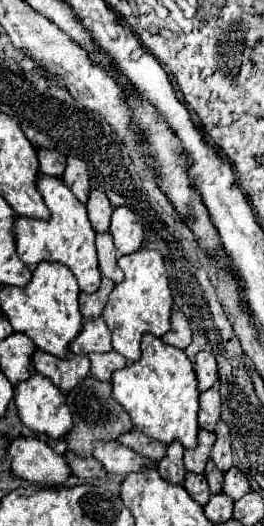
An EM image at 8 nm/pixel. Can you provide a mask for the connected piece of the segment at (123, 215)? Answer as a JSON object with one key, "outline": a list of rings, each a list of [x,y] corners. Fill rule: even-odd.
{"outline":[[[116,207],[110,221],[110,235],[114,237],[114,245],[118,253],[128,255],[142,245],[144,231],[138,223],[138,217],[128,207]]]}

